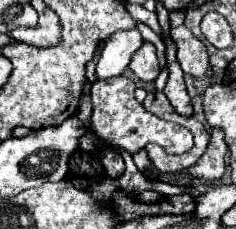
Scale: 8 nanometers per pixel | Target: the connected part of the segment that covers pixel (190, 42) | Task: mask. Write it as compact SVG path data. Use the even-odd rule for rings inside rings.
M177 26L169 30L171 40L177 44L177 62L181 70L197 80L203 80L209 72L209 56L205 44L193 36L193 32L185 26Z

